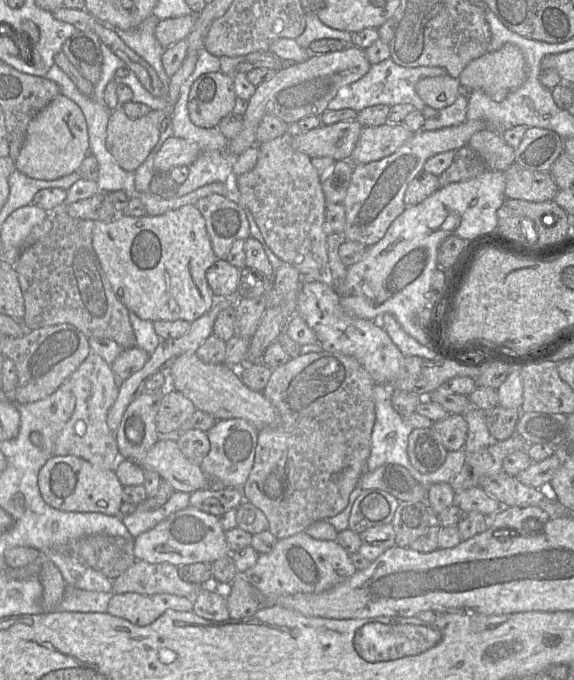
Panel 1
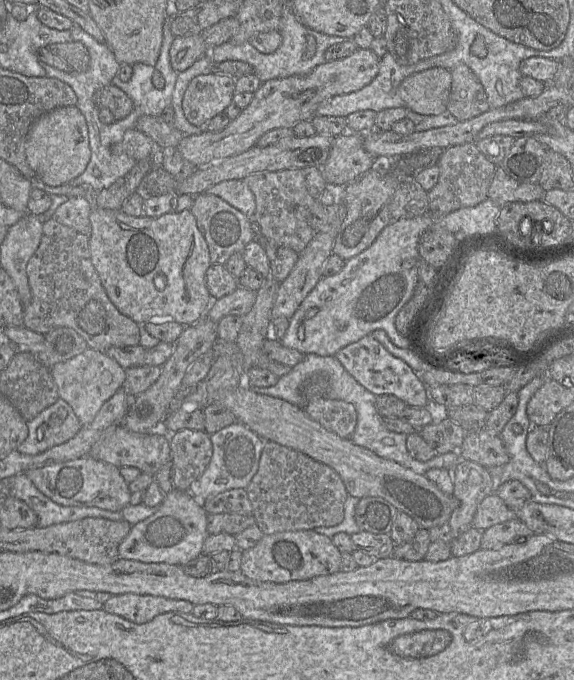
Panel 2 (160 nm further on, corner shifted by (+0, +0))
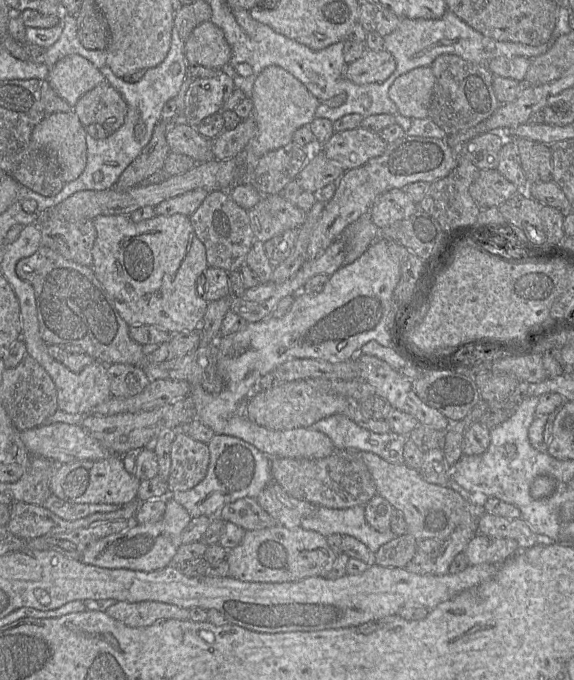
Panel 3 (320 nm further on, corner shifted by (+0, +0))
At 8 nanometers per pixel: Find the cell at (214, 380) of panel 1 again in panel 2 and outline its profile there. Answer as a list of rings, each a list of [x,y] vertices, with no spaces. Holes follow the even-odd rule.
[[[245,385],[212,394],[212,403],[224,406],[235,416],[236,422],[244,424],[263,440],[294,449],[331,467],[342,479],[349,495],[358,499],[383,498],[397,510],[409,515],[423,529],[429,530],[449,523],[455,508],[453,495],[441,491],[425,475],[417,474],[393,460],[379,457],[350,439],[325,429],[304,409],[283,399],[259,394]]]

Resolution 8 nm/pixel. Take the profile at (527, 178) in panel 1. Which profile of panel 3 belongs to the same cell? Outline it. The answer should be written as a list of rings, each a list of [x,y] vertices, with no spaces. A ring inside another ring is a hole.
[[[497,169],[483,170],[471,184],[469,193],[481,210],[500,207],[520,190]]]

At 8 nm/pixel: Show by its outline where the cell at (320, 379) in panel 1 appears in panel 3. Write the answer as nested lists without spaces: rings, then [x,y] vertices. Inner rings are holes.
[[[273,480],[257,496],[256,501],[275,520],[276,526],[288,529],[299,527],[304,518],[313,516],[319,508],[291,497]]]

